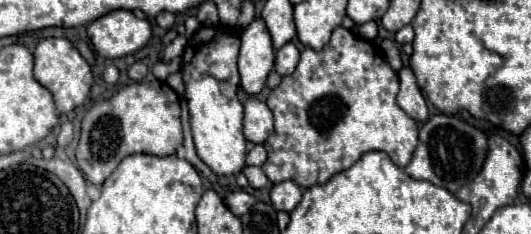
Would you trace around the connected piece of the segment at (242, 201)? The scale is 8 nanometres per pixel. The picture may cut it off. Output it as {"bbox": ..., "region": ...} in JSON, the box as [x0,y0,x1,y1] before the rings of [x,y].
{"bbox":[223,190,255,216],"region":[[[237,190],[237,192],[231,192],[223,198],[225,206],[235,214],[235,216],[241,216],[245,214],[253,204],[255,204],[255,198],[251,194],[247,194],[245,190]]]}

